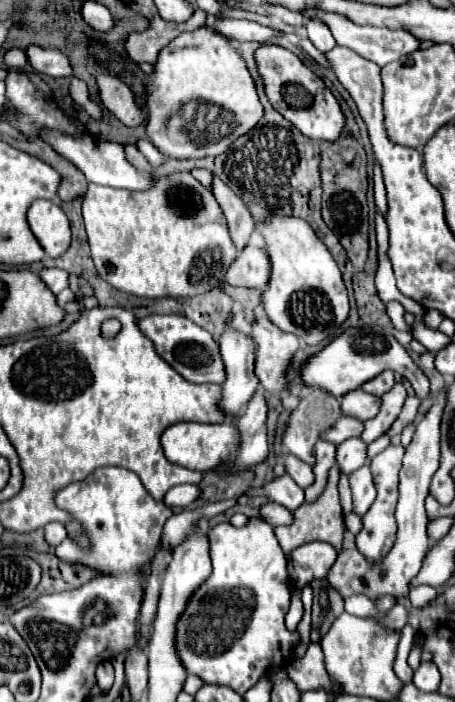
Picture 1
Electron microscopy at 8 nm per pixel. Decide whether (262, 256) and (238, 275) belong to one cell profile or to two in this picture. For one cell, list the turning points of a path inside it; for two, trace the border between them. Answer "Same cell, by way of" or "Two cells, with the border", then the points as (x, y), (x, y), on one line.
Same cell, by way of (243, 261)

